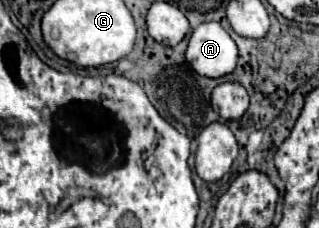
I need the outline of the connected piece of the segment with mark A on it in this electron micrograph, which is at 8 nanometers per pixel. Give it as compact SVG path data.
M204 22L192 30L186 60L200 76L220 78L236 68L238 48L218 22Z

